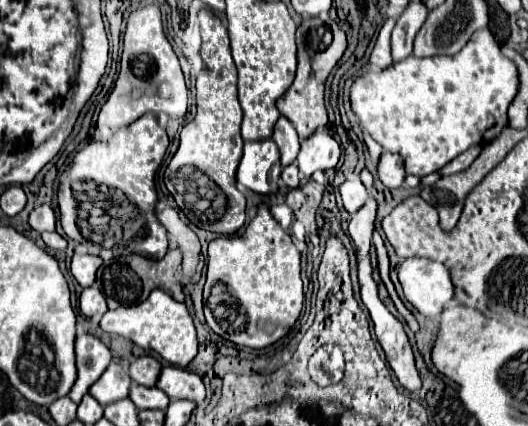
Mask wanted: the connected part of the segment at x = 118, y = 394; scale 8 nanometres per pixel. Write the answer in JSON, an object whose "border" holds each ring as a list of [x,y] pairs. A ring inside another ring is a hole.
{"border":[[[110,364],[108,370],[100,376],[100,380],[96,384],[92,384],[90,394],[102,404],[108,406],[114,400],[126,398],[128,390],[130,390],[132,378],[128,376],[128,372],[120,366],[120,364]]]}

